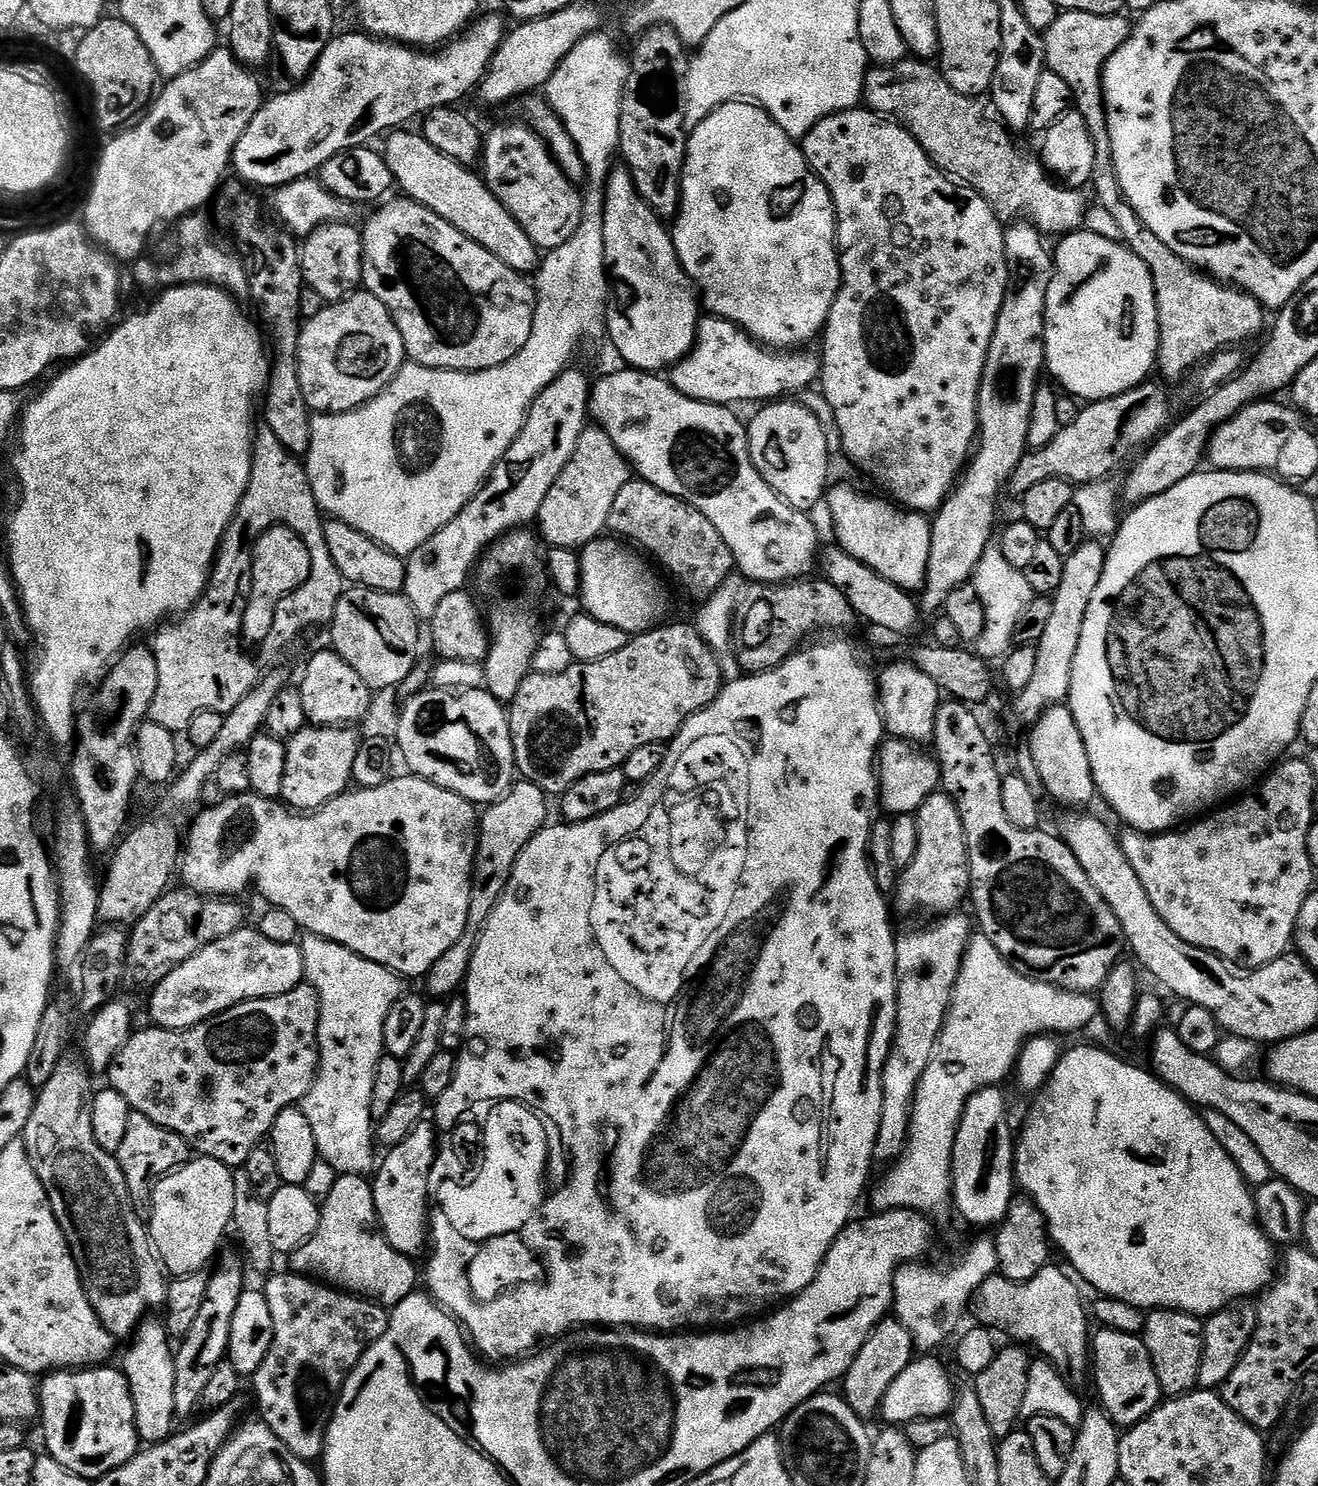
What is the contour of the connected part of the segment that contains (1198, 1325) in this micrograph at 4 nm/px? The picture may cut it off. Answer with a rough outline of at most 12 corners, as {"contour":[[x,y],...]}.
{"contour":[[1162,1308],[1142,1339],[1165,1397],[1199,1385],[1204,1320]]}

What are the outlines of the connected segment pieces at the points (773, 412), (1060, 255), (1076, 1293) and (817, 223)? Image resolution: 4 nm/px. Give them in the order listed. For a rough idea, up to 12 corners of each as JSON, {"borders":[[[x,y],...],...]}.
{"borders":[[[799,402],[747,421],[750,458],[791,508],[823,501],[830,449]],[[1085,230],[1054,248],[1044,362],[1080,402],[1156,368],[1150,270]],[[1063,1267],[973,1294],[977,1325],[1090,1380],[1090,1312]],[[733,100],[688,138],[671,229],[703,307],[772,350],[823,333],[836,207]]]}

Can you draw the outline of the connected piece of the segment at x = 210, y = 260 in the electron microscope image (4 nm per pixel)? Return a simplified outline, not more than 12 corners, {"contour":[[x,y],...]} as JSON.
{"contour":[[207,218],[179,221],[180,253],[169,264],[141,258],[133,278],[152,293],[210,284],[247,297],[248,270],[216,244]]}

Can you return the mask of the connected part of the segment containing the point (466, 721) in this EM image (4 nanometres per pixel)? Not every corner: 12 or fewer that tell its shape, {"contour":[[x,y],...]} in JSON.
{"contour":[[487,687],[403,703],[411,775],[477,806],[518,776],[505,705]]}

